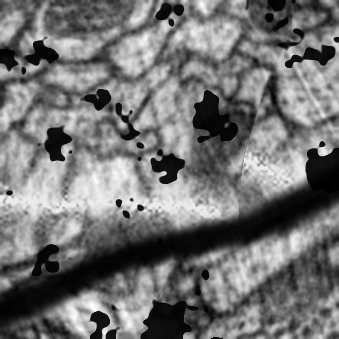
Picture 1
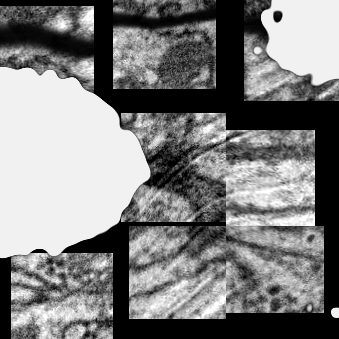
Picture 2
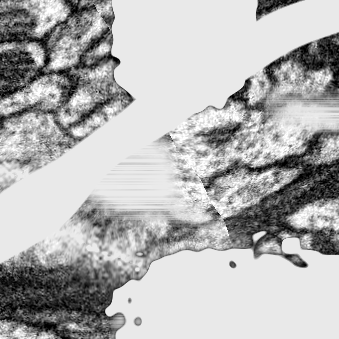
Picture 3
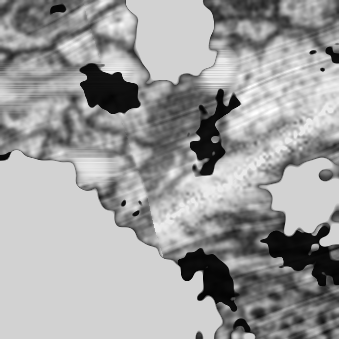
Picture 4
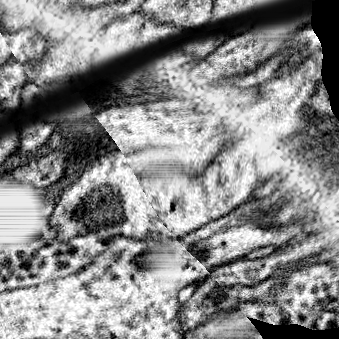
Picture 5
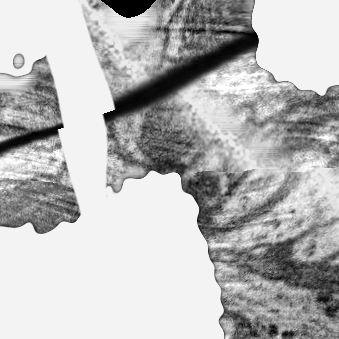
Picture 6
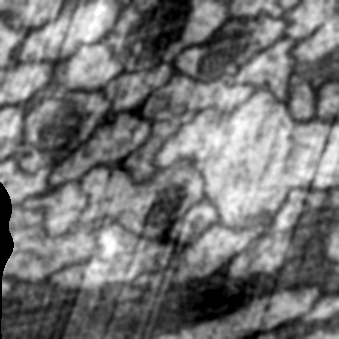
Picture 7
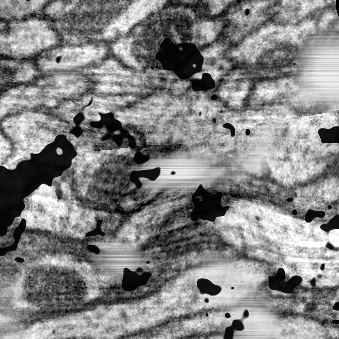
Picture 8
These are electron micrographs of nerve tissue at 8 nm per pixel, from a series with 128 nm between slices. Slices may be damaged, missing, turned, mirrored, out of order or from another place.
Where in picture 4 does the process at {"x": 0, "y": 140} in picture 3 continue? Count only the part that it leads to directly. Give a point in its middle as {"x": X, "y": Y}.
{"x": 174, "y": 111}

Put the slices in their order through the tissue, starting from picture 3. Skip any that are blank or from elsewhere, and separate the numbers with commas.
3, 7, 8, 2, 6, 4, 1, 5

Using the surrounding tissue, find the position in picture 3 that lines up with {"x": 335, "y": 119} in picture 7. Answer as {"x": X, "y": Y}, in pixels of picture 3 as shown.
{"x": 301, "y": 87}

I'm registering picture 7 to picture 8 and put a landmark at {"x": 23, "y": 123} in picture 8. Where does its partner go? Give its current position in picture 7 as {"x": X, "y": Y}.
{"x": 116, "y": 160}

